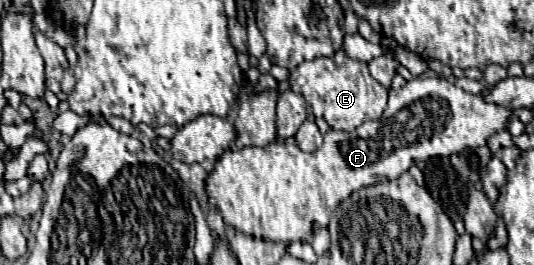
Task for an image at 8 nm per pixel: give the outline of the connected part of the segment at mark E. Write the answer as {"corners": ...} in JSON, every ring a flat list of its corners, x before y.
{"corners":[[345,50,335,52,335,56,331,58,319,58,301,64,295,72,291,72,289,84,293,92,303,94,313,112,321,114,333,130,343,130,343,132,353,132,365,120,379,120,387,106,387,94,389,94,389,90,383,84,373,80,367,62,349,58]]}

